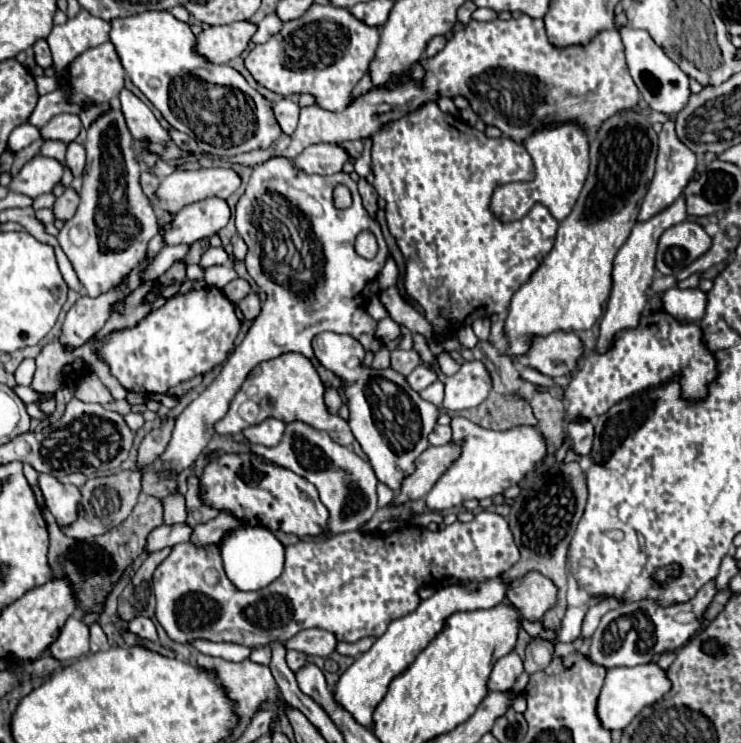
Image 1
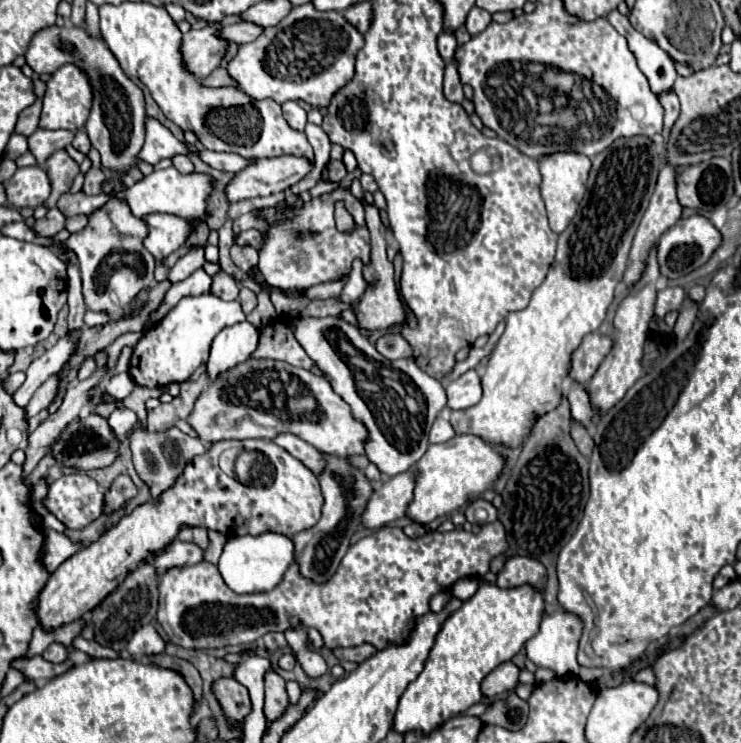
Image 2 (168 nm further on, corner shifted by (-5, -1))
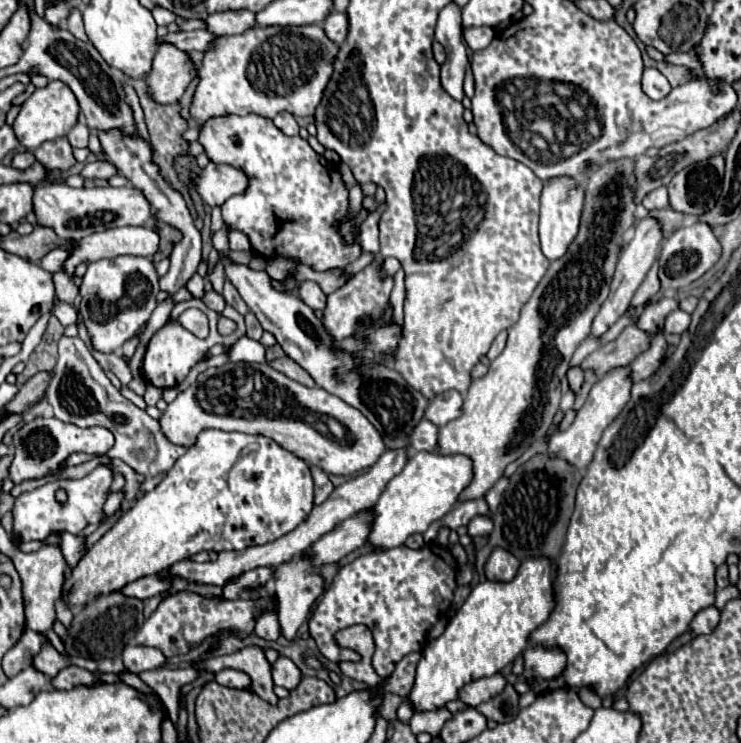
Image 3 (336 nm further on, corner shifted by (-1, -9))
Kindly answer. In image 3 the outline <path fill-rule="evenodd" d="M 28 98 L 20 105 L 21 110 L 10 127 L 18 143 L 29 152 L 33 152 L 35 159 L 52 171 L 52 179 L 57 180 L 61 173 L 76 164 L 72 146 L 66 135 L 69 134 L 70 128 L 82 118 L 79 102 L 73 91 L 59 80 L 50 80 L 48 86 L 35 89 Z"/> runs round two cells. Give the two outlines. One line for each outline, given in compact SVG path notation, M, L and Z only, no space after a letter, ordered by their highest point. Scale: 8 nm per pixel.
M50 80L48 86L35 89L28 98L20 105L21 110L10 127L18 143L29 152L37 149L45 141L68 135L70 128L82 118L75 94L59 80Z
M66 136L57 137L57 139L52 141L45 141L32 152L38 162L41 162L45 168L52 171L53 180L57 180L61 173L64 173L76 164L72 146Z

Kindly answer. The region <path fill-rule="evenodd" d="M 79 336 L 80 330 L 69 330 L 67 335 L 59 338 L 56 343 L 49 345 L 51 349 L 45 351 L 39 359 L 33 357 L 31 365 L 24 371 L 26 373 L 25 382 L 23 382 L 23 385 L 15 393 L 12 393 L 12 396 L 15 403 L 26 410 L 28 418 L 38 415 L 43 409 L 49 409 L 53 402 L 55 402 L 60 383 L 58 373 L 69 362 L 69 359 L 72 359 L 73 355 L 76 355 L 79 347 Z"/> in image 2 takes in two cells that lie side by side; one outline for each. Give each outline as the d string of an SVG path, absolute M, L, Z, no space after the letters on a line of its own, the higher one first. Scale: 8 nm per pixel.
M69 330L67 335L49 345L51 349L45 351L39 359L33 357L31 365L24 371L26 373L25 382L15 393L12 393L13 399L19 407L27 407L37 388L45 383L51 375L60 373L69 359L76 355L79 336L80 330Z
M59 374L51 375L45 383L41 384L37 391L35 391L31 398L30 404L27 404L26 414L28 418L38 415L43 409L49 409L55 399L57 398L59 391L60 377Z

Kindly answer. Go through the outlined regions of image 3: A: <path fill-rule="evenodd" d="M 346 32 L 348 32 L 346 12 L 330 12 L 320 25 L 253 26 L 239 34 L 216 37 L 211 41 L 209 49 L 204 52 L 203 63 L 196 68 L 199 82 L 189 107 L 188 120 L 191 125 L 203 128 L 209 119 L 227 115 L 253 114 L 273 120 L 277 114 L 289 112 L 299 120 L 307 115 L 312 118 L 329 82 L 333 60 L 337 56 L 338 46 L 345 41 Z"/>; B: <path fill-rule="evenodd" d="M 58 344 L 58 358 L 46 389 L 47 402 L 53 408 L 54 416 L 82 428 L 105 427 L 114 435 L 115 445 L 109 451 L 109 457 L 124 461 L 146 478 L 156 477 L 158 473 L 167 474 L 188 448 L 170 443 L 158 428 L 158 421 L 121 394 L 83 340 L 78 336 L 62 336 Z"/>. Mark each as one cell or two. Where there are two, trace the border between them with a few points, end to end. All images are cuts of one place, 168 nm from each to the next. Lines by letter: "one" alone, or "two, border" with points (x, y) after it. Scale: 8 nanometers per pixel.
A: two, border (322, 24), (321, 30), (324, 34), (338, 45)
B: one

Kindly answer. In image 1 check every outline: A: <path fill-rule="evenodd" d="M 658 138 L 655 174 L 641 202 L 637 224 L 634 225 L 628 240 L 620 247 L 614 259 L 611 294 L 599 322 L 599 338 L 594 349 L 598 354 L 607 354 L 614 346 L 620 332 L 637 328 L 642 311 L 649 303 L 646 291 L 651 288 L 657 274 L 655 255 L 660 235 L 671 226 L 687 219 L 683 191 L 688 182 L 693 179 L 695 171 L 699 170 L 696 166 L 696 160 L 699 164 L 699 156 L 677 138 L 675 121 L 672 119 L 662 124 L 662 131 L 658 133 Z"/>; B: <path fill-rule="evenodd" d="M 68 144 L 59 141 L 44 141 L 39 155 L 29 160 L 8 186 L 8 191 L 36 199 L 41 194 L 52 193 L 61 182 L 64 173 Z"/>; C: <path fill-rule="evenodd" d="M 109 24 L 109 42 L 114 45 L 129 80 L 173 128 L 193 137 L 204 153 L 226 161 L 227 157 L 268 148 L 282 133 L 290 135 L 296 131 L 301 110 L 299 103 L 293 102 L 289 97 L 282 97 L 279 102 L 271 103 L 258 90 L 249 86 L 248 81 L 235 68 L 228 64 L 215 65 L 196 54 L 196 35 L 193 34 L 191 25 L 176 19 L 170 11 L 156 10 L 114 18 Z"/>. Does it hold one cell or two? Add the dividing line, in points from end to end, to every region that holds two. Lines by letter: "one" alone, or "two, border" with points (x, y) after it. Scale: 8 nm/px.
A: two, border (682, 195), (669, 206), (645, 221), (637, 222)
B: two, border (39, 155), (52, 157), (64, 163)
C: two, border (273, 103), (272, 111), (275, 121), (283, 132)

